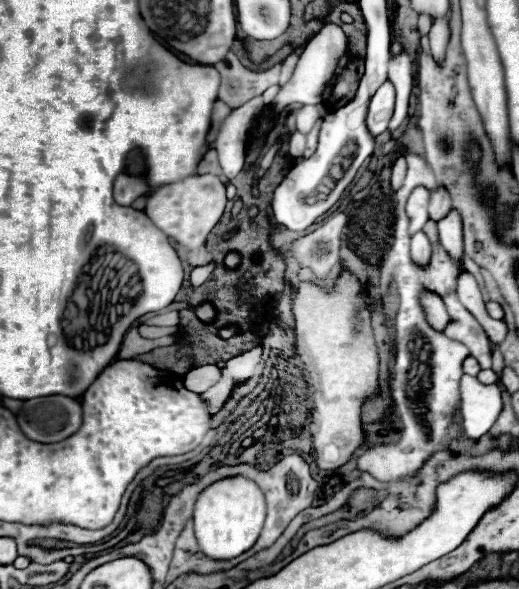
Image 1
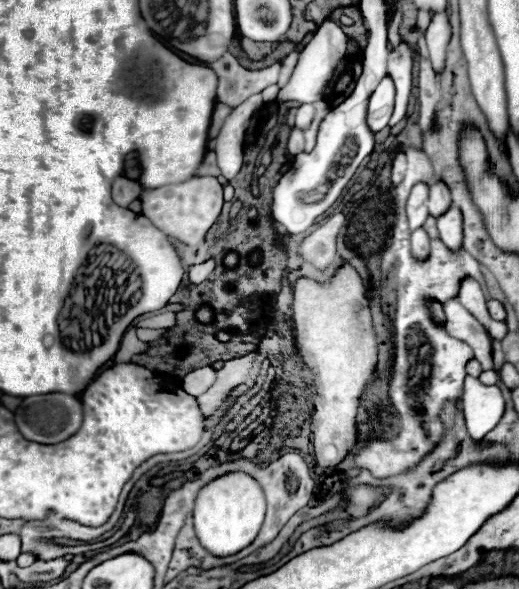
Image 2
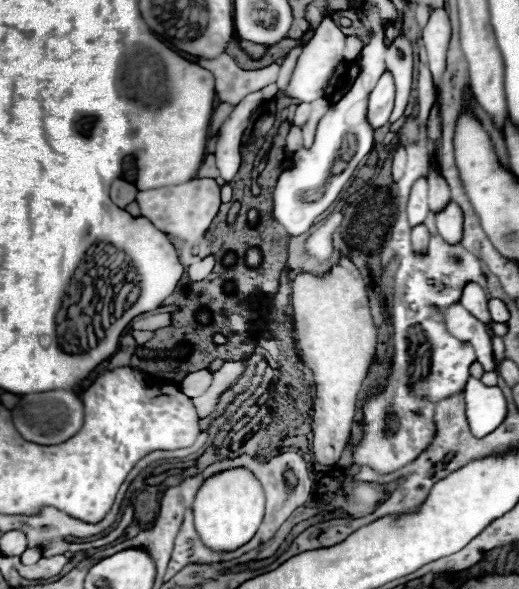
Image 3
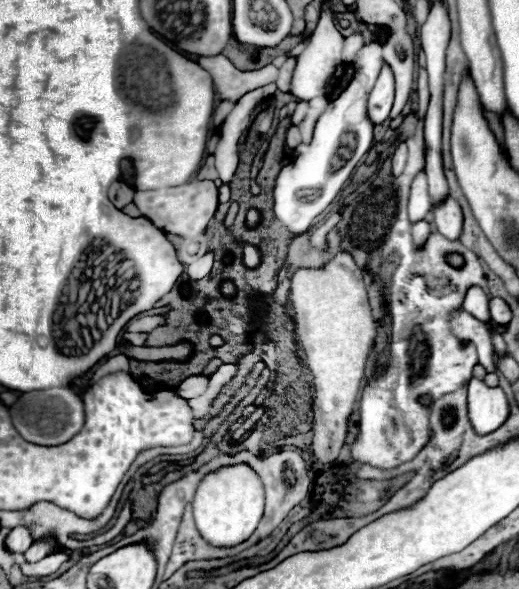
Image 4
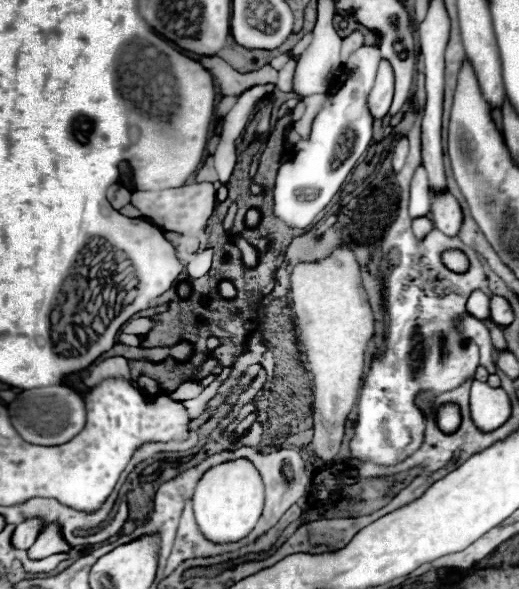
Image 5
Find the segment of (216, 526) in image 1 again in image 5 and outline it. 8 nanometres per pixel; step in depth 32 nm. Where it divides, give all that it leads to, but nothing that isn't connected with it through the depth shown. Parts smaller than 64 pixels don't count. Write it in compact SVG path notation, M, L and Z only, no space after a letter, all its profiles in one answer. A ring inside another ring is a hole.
M246 458L216 464L198 480L192 504L196 522L206 538L214 542L240 540L256 526L264 508L264 484L260 472Z

